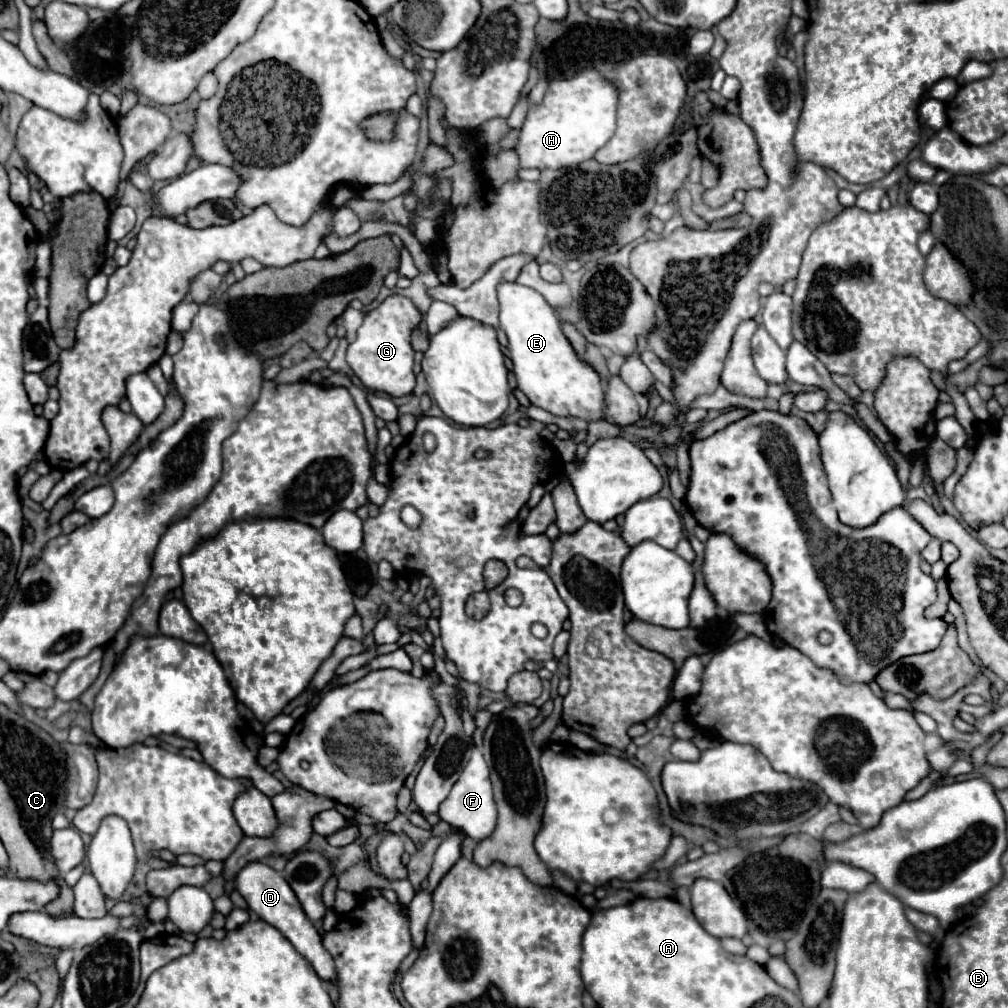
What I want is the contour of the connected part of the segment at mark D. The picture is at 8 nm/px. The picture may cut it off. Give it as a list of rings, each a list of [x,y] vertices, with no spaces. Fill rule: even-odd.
[[[249,862],[247,866],[243,866],[237,874],[237,890],[239,894],[245,898],[245,902],[249,904],[249,908],[267,924],[275,926],[293,946],[295,950],[313,966],[313,970],[317,972],[317,976],[321,980],[331,980],[337,982],[337,972],[335,972],[335,964],[331,954],[323,948],[321,944],[321,936],[315,930],[315,926],[309,922],[309,918],[305,916],[305,912],[301,910],[301,904],[297,900],[297,896],[293,894],[291,886],[285,882],[285,878],[275,872],[273,868],[269,868],[263,862]]]

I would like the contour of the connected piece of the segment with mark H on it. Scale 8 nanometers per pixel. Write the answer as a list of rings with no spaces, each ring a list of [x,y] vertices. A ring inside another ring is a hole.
[[[579,70],[573,78],[551,78],[547,92],[537,106],[529,106],[527,118],[519,130],[519,142],[513,148],[519,156],[519,168],[537,168],[537,170],[559,170],[565,166],[575,166],[579,162],[591,160],[595,152],[609,142],[615,134],[615,114],[617,114],[617,88],[601,76],[597,70]]]

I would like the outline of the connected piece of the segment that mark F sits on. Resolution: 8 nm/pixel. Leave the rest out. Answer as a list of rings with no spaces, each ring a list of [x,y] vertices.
[[[475,746],[473,756],[467,762],[463,774],[451,788],[451,794],[441,802],[439,806],[439,818],[445,820],[453,828],[461,828],[469,838],[473,840],[483,840],[491,836],[497,824],[497,806],[493,802],[493,790],[491,790],[491,780],[489,780],[489,768],[485,766],[481,750]]]

